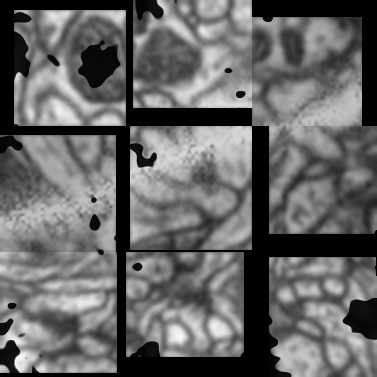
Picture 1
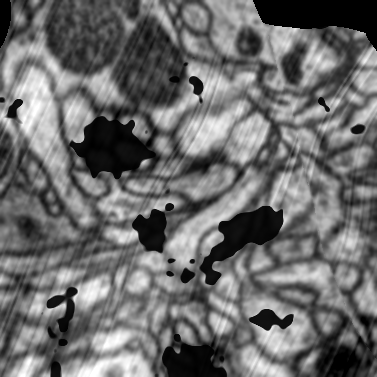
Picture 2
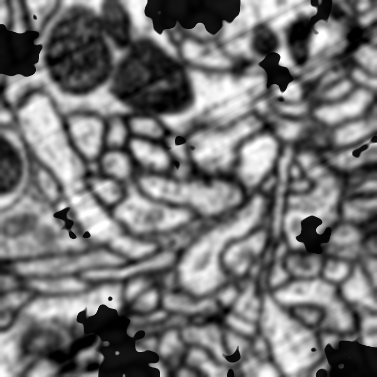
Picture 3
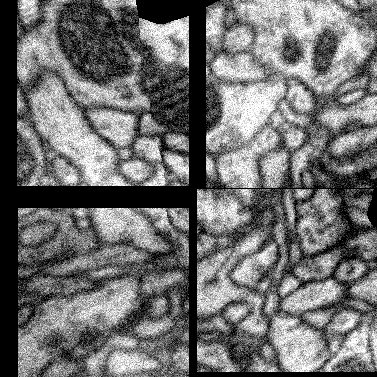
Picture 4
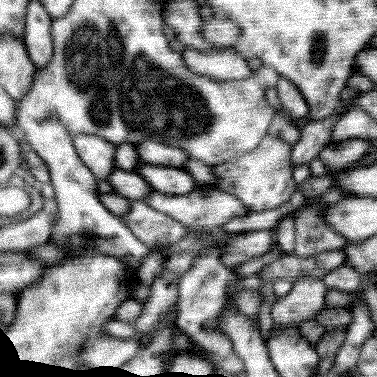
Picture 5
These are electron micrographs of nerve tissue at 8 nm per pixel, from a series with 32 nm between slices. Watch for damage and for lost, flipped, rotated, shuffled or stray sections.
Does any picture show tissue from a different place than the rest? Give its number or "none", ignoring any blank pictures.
none

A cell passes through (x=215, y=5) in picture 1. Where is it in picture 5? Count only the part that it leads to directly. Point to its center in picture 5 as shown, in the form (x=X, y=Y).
(x=221, y=32)

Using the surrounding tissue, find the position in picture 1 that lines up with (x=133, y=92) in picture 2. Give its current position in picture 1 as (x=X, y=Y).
(x=152, y=82)

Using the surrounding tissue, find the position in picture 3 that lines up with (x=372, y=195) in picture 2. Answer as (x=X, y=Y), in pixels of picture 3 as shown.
(x=374, y=192)

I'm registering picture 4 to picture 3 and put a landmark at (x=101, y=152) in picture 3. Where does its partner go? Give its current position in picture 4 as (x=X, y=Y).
(x=131, y=138)

